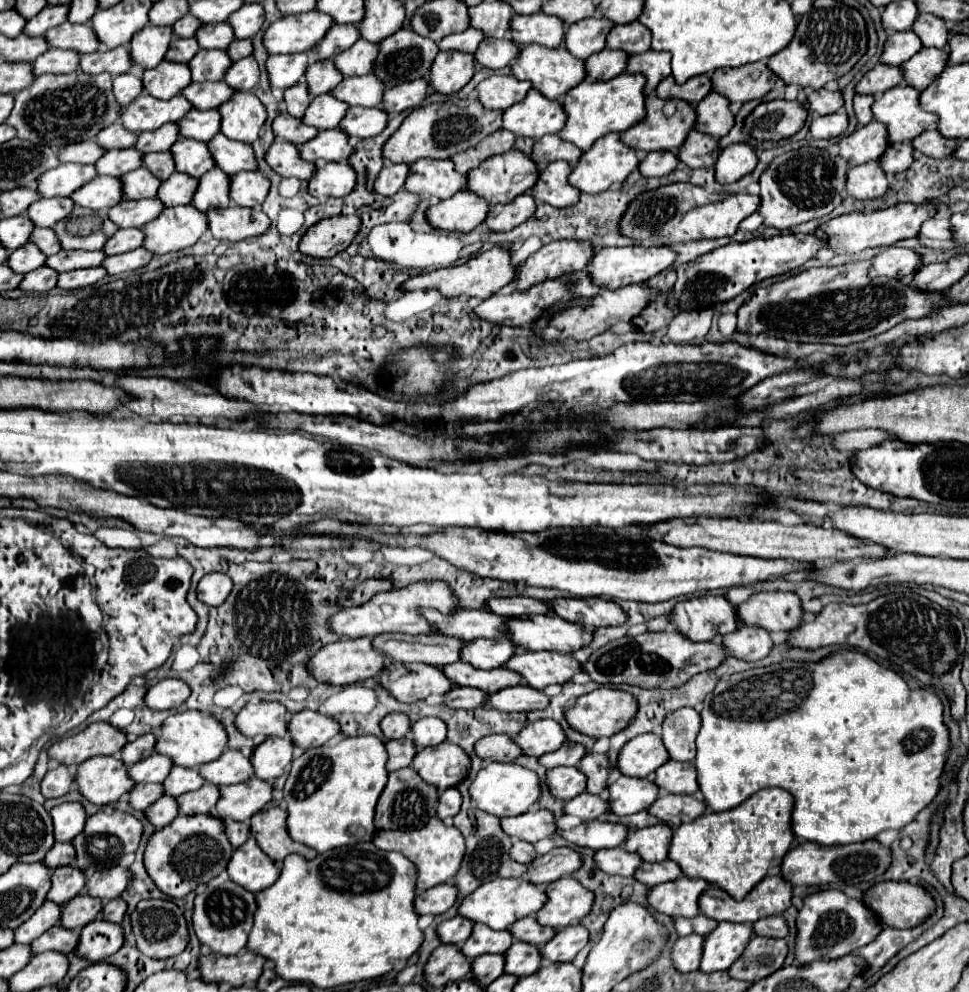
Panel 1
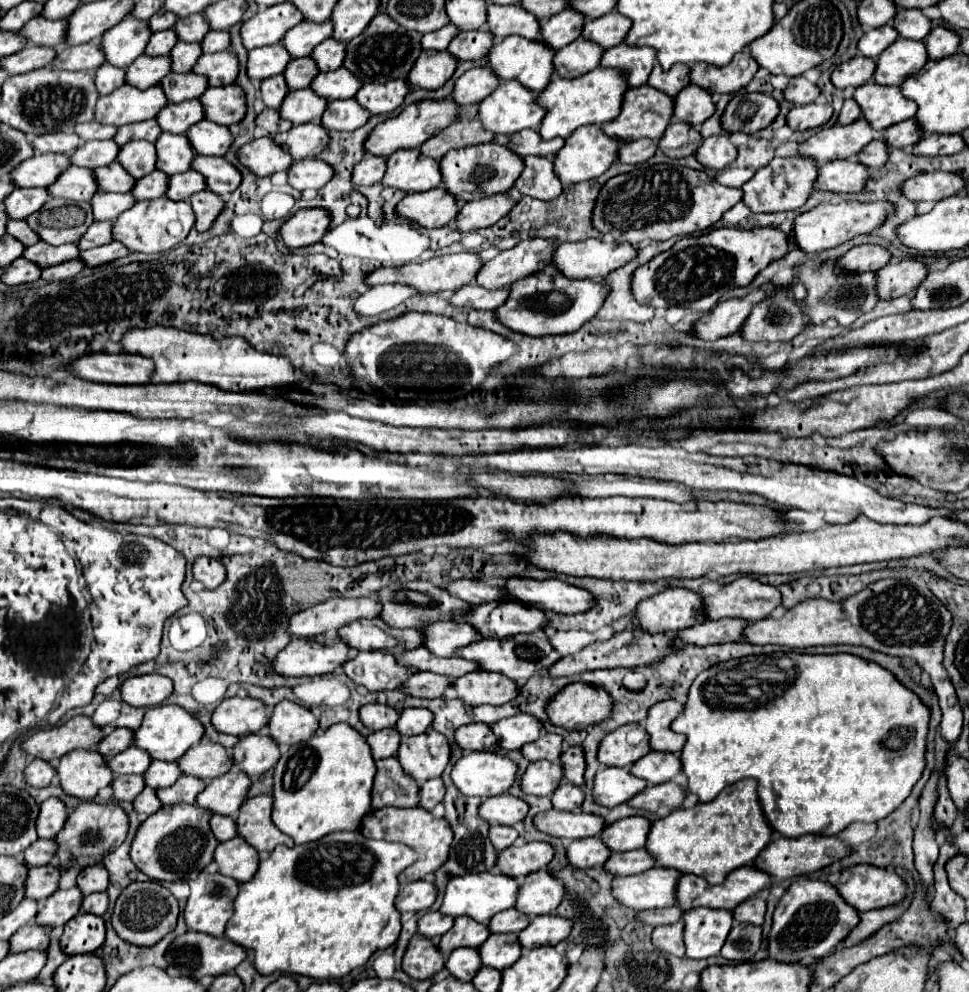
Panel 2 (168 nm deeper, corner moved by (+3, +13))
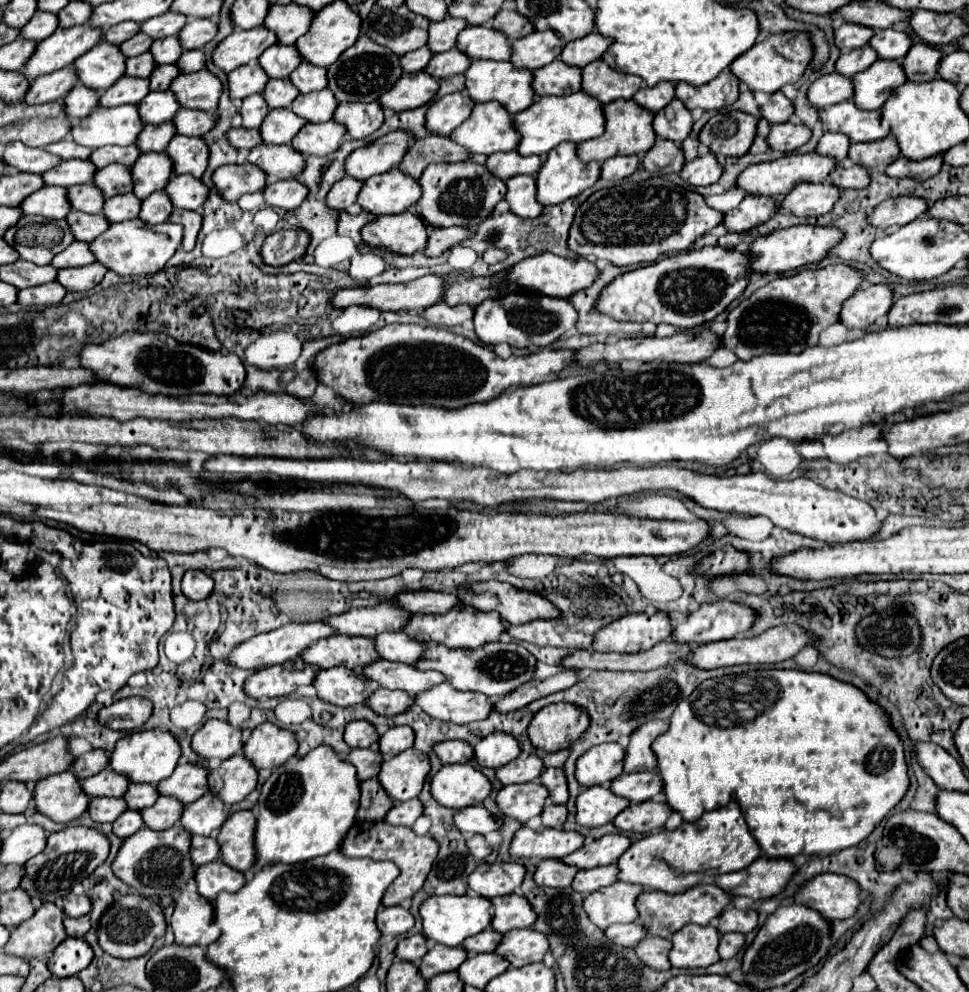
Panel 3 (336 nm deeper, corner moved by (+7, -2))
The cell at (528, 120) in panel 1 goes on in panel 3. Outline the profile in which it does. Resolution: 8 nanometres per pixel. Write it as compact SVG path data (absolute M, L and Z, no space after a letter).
M496 101L476 103L472 115L450 137L470 153L482 155L512 151L520 141L510 113Z

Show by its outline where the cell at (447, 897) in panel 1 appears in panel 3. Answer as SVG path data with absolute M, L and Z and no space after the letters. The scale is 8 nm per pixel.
M400 905L386 907L386 909L378 911L376 927L382 935L402 935L414 927L414 917L410 915L408 909L400 907Z

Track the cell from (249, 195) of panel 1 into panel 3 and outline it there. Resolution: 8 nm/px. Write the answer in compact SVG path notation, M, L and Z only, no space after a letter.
M172 175L164 193L170 203L180 209L200 209L208 197L206 185L192 175Z

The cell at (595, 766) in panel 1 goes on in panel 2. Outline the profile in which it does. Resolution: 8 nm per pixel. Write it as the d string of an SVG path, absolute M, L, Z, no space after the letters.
M570 746L560 756L560 760L564 764L564 776L566 776L566 780L576 784L576 786L582 786L584 784L584 768L586 768L584 748L582 746Z

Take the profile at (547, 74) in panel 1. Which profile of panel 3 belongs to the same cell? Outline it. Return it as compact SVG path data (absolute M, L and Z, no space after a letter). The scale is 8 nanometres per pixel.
M472 61L468 67L466 77L466 89L468 97L474 103L484 103L484 101L498 101L508 113L520 113L528 109L534 101L534 91L530 87L532 81L532 71L524 71L514 67L510 61Z

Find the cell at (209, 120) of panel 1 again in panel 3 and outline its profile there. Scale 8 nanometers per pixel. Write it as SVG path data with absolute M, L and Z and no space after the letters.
M168 121L168 123L160 123L160 125L144 125L144 131L140 131L140 135L136 137L136 147L140 147L142 153L148 153L148 151L154 151L154 153L160 153L166 149L168 141L176 135L176 129L174 129L174 123Z

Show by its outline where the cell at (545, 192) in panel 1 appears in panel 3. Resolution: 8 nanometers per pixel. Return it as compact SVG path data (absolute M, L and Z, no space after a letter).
M518 175L506 181L506 203L510 211L520 217L538 217L542 205L536 201L536 181L530 175Z

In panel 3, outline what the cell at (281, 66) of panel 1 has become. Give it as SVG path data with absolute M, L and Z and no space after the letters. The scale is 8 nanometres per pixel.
M256 61L238 67L234 71L228 73L228 91L230 91L230 99L232 101L240 101L248 95L254 93L262 93L264 83L268 81L268 75L260 69L260 65Z

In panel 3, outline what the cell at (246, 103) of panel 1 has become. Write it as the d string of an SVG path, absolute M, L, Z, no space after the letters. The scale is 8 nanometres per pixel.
M180 109L176 113L176 117L172 119L176 133L180 135L188 135L188 137L200 137L206 131L212 129L216 117L214 113L206 113L206 111L192 111L192 109Z

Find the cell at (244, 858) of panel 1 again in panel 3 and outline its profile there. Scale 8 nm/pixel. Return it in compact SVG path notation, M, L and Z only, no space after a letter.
M216 859L216 861L206 863L196 869L194 881L196 881L198 893L204 899L214 901L220 891L230 891L230 893L240 891L240 887L244 887L244 883L246 883L246 877L244 877L244 873L240 873L240 871L228 867L226 863L222 863L220 859Z

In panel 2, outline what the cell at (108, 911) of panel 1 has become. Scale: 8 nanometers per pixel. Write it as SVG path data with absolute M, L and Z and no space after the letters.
M96 892L84 898L82 902L82 910L96 914L96 916L104 916L108 910L108 894L106 892Z

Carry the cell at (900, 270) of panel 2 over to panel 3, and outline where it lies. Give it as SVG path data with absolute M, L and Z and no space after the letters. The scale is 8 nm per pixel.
M870 285L858 289L844 301L840 311L840 323L854 331L864 333L878 317L886 315L892 307L892 291L886 285Z

